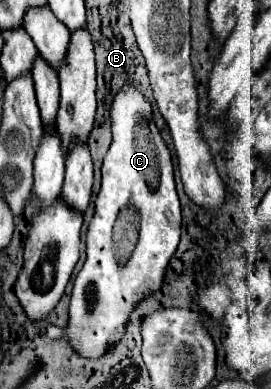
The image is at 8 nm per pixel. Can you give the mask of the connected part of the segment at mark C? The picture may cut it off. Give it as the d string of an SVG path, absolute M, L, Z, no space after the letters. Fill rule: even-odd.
M126 85L112 103L112 145L102 163L102 189L96 199L96 213L90 221L86 235L86 263L78 273L68 307L66 327L52 329L46 335L50 339L66 339L74 353L80 353L84 359L100 359L112 345L116 345L130 321L130 313L148 299L154 291L162 287L164 273L170 259L176 253L180 241L180 201L174 183L174 169L170 149L166 147L160 131L152 119L152 107L146 97L136 91L132 85Z

